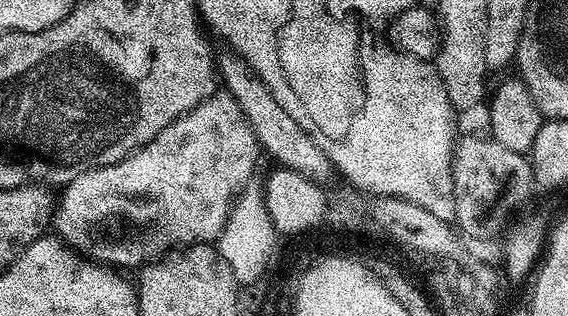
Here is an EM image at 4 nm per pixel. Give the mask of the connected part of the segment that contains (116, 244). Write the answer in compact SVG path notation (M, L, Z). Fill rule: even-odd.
M215 90L203 103L172 121L152 141L119 163L85 171L65 184L66 192L60 195L56 207L57 234L76 251L115 269L138 269L175 249L196 243L213 244L226 228L226 216L236 199L234 194L249 181L258 155L258 139L240 105L227 90Z

